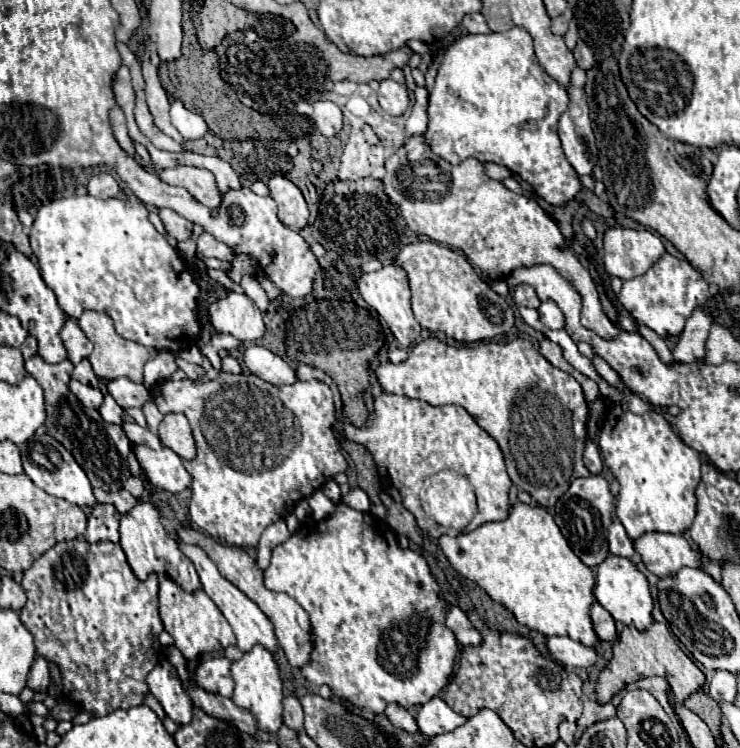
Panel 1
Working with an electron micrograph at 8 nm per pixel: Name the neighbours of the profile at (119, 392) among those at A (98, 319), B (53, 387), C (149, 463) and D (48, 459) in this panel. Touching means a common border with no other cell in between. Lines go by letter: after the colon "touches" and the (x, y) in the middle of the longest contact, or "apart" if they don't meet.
A: touches (125, 378)
B: apart
C: apart
D: apart

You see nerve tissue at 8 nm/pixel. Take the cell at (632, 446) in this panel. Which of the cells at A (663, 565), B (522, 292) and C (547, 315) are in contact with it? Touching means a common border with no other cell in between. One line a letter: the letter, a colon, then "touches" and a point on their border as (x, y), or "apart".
A: touches (659, 531)
B: touches (528, 307)
C: touches (545, 326)

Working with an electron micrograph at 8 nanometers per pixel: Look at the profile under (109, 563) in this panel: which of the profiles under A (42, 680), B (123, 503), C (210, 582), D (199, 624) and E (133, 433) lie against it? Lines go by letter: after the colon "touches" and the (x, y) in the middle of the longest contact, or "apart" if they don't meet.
A: touches (43, 658)
B: apart
C: apart
D: touches (158, 604)
E: apart

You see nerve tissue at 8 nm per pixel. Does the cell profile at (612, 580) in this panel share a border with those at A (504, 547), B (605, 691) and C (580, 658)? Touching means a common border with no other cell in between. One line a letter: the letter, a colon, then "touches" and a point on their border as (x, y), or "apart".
A: touches (594, 584)
B: touches (638, 628)
C: apart

